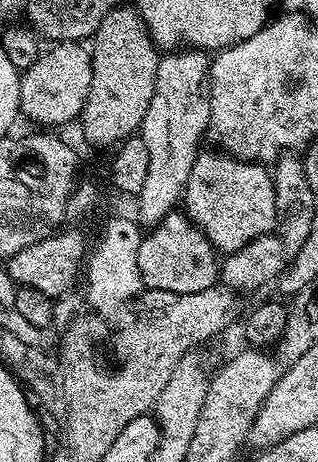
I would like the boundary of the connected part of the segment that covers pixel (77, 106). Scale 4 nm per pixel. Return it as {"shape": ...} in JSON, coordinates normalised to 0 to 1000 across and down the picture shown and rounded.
{"shape":[[[182,91],[160,113],[135,110],[119,128],[66,158],[63,229],[72,253],[110,260],[119,268],[208,268],[217,260],[242,262],[277,212],[280,186],[289,180],[286,106],[258,91]]]}

